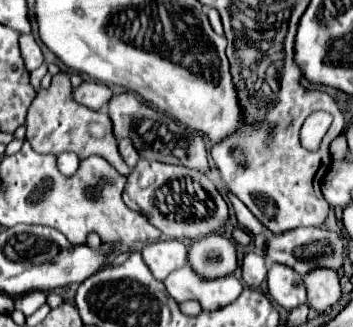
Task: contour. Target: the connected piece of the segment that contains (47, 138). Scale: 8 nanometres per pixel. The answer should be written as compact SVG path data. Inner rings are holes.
M58 73L52 77L52 85L48 91L40 89L30 111L28 111L28 123L26 123L26 139L38 153L50 153L50 155L60 155L64 151L72 151L82 159L88 155L100 155L104 157L112 167L118 169L118 173L128 175L130 169L124 163L120 151L118 151L118 139L114 137L112 131L112 119L108 113L102 111L92 111L88 107L82 107L74 95L72 95L72 85L68 73Z

